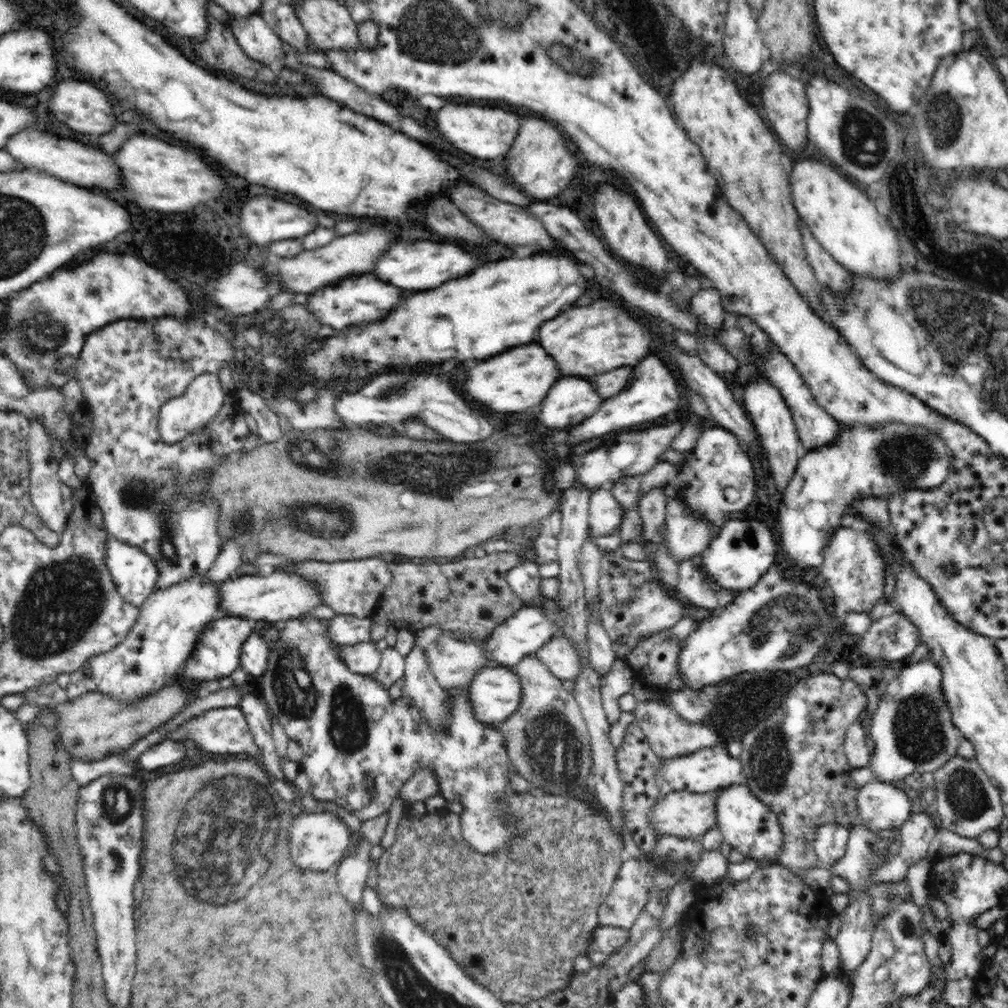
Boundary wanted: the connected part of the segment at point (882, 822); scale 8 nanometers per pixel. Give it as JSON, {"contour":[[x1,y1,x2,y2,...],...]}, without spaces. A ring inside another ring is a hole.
{"contour":[[872,780,857,791,859,822,870,830,896,830,913,814,910,798,894,785]]}

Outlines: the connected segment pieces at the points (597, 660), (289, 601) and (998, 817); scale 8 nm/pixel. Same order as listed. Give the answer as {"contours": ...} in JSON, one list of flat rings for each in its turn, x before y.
{"contours":[[[590,613,587,620,587,645,590,665,602,676,606,674,617,659,611,645,609,634,605,631,598,613]],[[274,570,267,577,259,574,234,575,222,581,221,586,222,590,218,592,218,599,220,599,219,607,223,616,239,616,253,623,258,620,278,622,278,620,296,619,324,602,314,583,309,582,297,572]],[[956,753,933,773,938,816,941,828,966,838,978,838,985,830,999,830,1007,825,999,790,991,783,979,763]]]}

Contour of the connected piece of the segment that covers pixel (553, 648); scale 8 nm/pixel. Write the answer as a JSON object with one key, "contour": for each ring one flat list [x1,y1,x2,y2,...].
{"contour":[[556,636,545,642,535,656,562,681,574,680,583,669,575,646,564,636]]}

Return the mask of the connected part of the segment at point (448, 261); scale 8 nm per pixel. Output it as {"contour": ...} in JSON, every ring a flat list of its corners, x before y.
{"contour":[[429,241,414,242,414,244,394,244,381,254,381,258,374,265,372,274,384,280,386,284,393,284,400,290,432,290,440,284,454,280,458,276,468,274,472,268,480,266,478,254,472,251,474,248,460,245,459,243]]}

